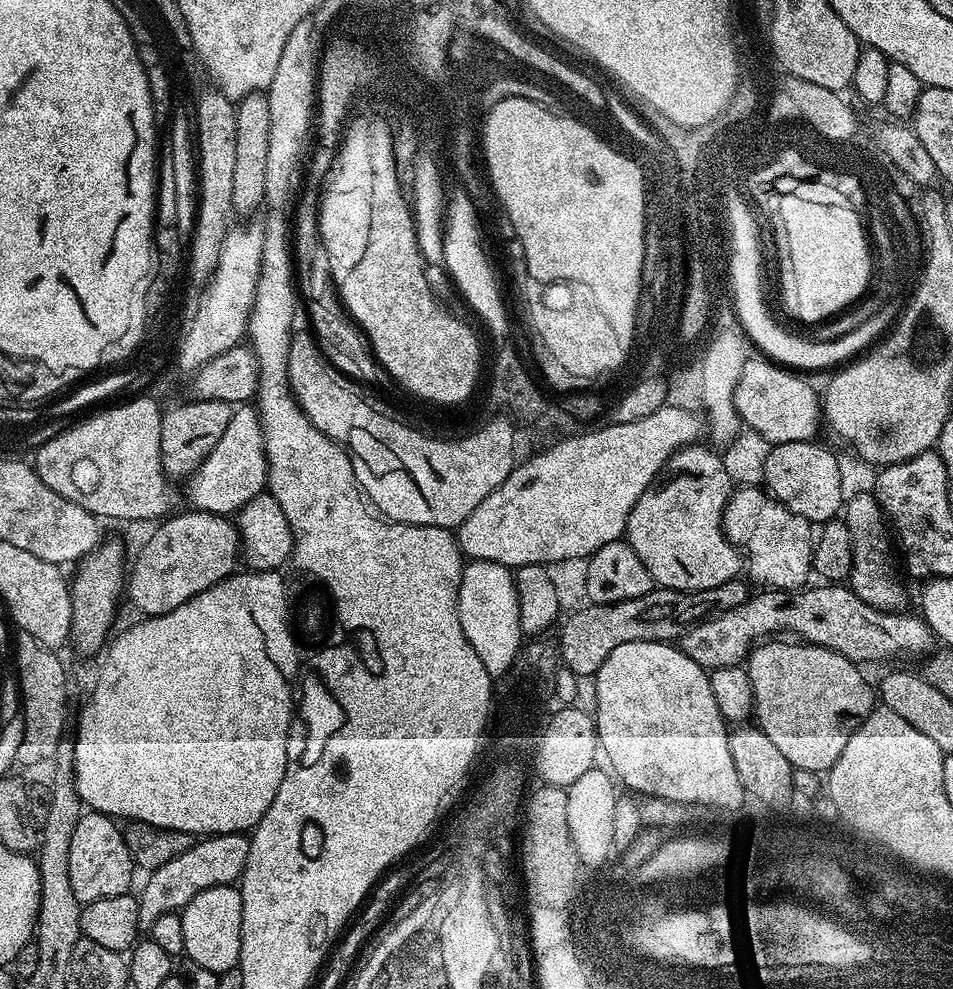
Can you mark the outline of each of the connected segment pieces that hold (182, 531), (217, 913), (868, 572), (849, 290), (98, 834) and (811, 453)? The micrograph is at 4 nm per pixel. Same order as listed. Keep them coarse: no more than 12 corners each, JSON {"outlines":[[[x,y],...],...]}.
{"outlines":[[[177,511],[126,576],[145,617],[165,616],[237,571],[228,516]],[[219,884],[179,913],[183,955],[206,970],[240,963],[242,894]],[[871,491],[847,501],[850,587],[902,612],[908,592],[888,549],[890,525]],[[781,195],[797,321],[865,295],[870,236],[857,209]],[[85,811],[70,838],[83,906],[125,895],[132,855],[121,825]],[[816,440],[771,445],[762,484],[816,526],[846,500]]]}

